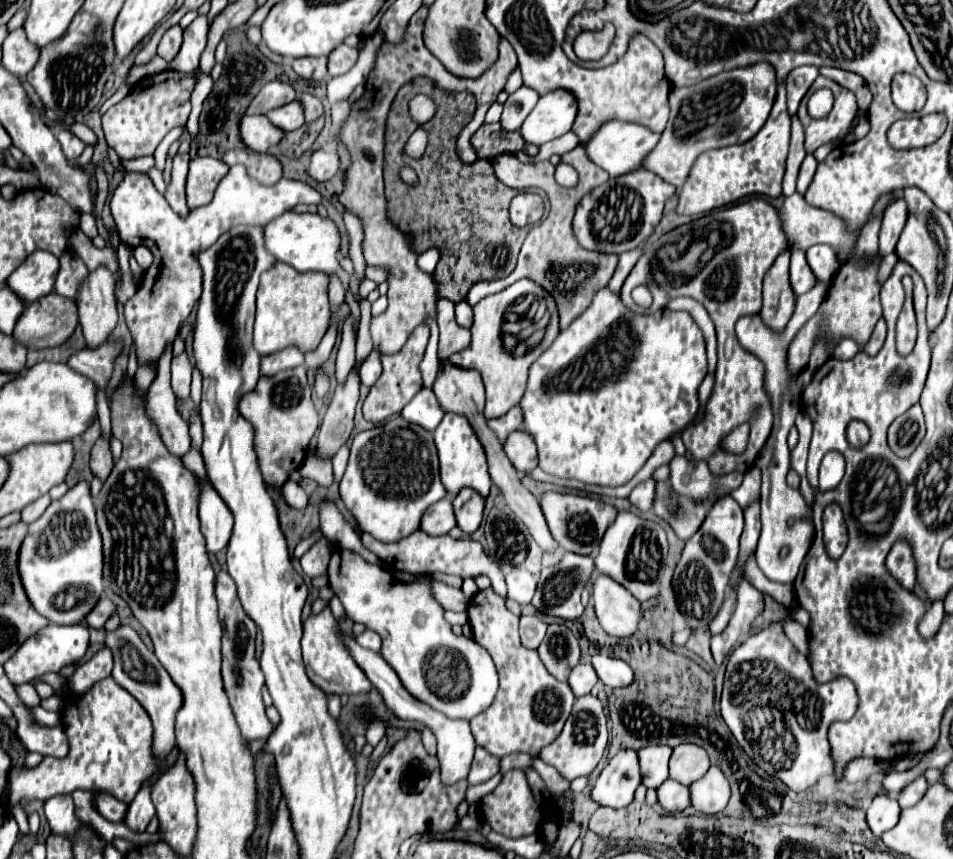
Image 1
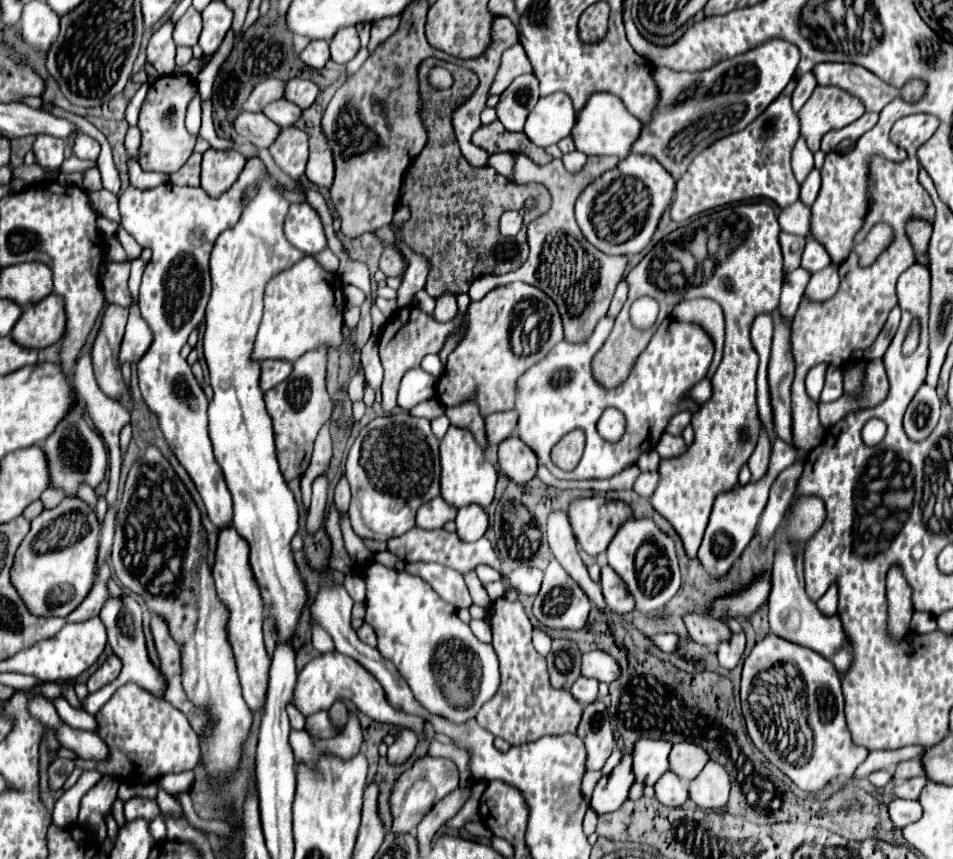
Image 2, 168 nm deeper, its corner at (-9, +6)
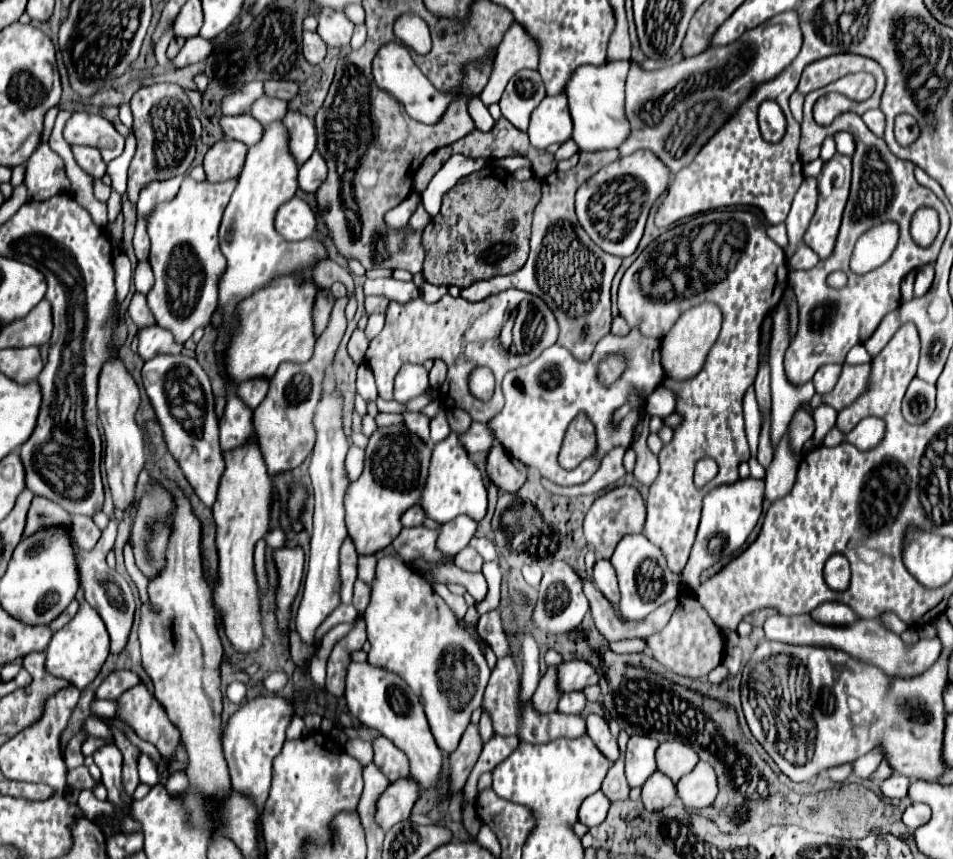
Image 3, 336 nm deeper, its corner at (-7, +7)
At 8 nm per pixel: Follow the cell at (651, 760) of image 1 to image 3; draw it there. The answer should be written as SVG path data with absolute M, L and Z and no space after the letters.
M632 735L626 749L626 779L630 787L642 787L646 779L656 771L656 749L658 741Z

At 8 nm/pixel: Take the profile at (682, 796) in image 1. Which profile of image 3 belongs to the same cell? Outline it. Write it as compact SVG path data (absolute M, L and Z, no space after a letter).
M656 771L642 785L642 803L648 811L662 811L676 799L676 785L664 773Z

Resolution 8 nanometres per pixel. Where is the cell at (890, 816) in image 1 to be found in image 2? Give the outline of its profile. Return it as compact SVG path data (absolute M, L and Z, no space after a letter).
M894 798L890 802L888 810L890 810L890 818L896 828L904 828L904 826L920 820L920 814L922 814L922 808L916 800L900 800L900 798Z

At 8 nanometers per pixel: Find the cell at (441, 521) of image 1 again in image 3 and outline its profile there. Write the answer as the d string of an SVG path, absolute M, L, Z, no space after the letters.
M416 503L414 507L410 507L410 509L402 515L402 525L404 525L404 527L418 527L418 525L424 523L424 519L426 519L426 511L424 511L424 507L422 507L420 503Z

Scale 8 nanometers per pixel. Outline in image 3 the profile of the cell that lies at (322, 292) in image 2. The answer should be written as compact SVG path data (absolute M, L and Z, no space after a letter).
M278 277L242 301L242 331L234 335L234 343L226 353L228 377L234 383L252 377L272 377L280 363L300 363L312 357L316 343L312 313L318 291L318 285L310 277L306 277L306 281L298 277Z

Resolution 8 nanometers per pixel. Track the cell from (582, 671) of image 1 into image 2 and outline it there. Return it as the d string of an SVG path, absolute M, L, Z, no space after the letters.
M580 676L580 678L574 682L574 686L570 688L570 692L572 692L572 696L574 696L580 704L588 706L592 700L596 700L596 694L598 694L598 682L592 680L592 678Z

